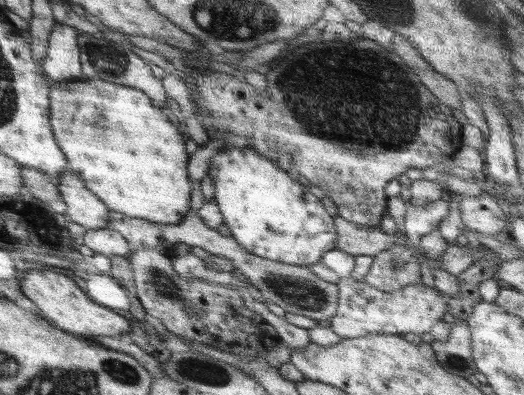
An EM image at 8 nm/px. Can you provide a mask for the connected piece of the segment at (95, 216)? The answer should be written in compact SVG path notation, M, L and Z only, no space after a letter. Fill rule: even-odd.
M66 169L59 174L56 182L61 199L66 203L65 216L85 226L87 229L103 229L112 220L108 215L110 209L93 192L90 192L84 181L74 171Z

